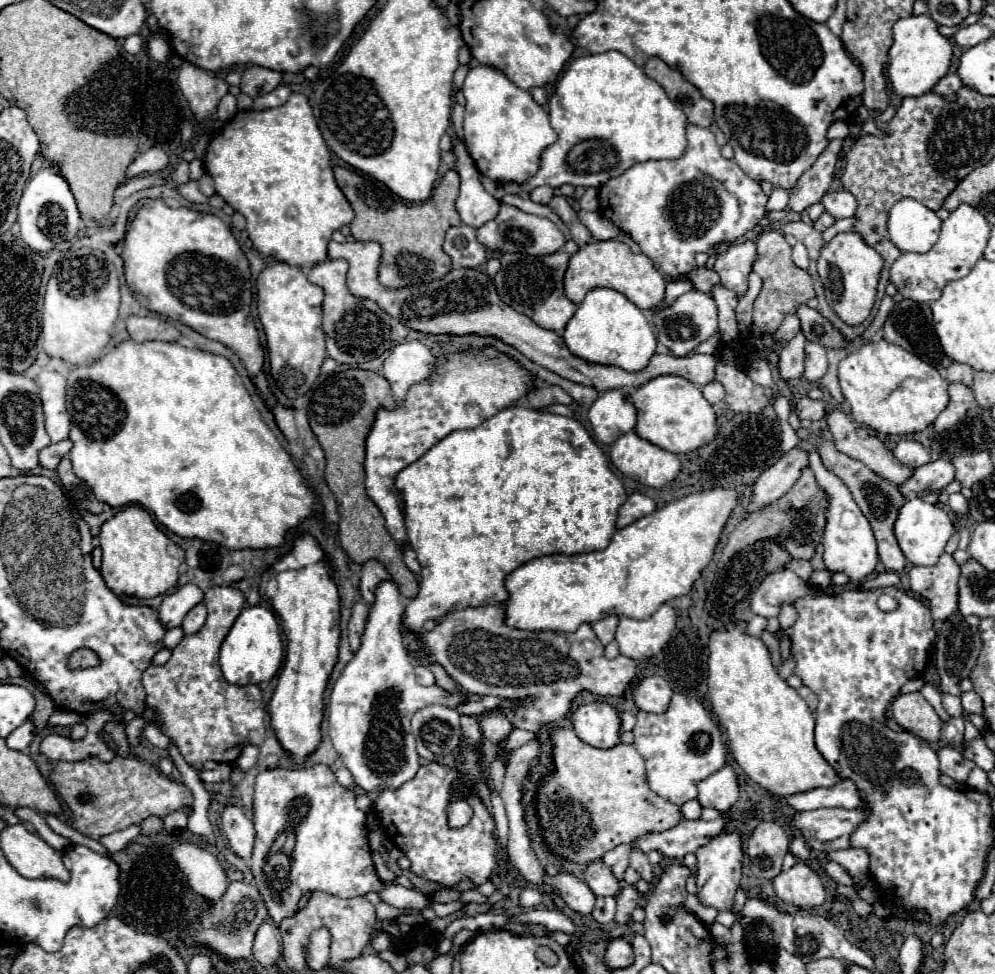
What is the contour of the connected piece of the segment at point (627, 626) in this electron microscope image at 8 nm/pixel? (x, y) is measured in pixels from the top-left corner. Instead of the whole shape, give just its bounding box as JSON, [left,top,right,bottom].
[615,603,675,659]

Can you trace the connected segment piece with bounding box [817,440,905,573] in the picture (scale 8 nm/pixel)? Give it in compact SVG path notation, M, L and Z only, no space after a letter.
M821 440L817 448L818 452L821 453L821 459L823 459L825 467L831 473L835 473L849 487L855 503L861 507L863 515L871 523L875 539L877 539L879 561L883 563L883 567L887 571L897 571L899 573L905 567L905 557L903 557L901 549L897 547L897 541L895 541L895 535L893 535L893 519L897 519L897 507L901 507L905 497L897 491L897 487L893 483L889 483L887 479L883 479L883 477L875 475L873 471L869 471L869 467L865 467L861 461L849 459L847 455L837 451L832 440Z

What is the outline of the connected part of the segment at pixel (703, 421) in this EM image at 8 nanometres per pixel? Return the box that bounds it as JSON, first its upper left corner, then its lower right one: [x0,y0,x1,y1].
[627,375,717,453]

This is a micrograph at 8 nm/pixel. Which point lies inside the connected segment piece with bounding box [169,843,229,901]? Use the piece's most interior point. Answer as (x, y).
(206, 877)

